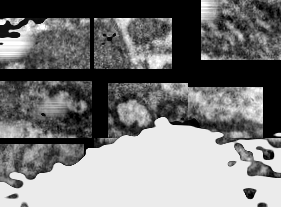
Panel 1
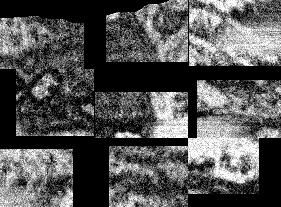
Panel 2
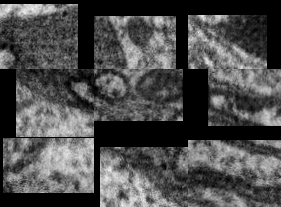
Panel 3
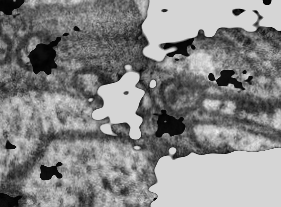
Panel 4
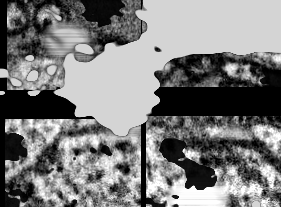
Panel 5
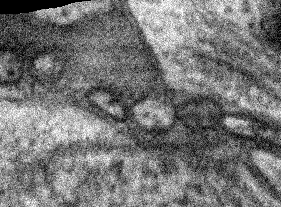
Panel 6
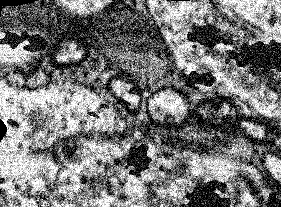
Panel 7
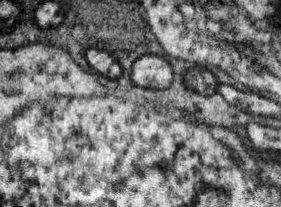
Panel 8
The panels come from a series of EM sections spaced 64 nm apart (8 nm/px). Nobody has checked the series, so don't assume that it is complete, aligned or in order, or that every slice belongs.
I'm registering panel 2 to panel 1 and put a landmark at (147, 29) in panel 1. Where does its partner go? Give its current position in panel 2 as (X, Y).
(170, 18)

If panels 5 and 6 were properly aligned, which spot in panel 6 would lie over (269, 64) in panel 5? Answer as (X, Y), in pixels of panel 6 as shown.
(267, 119)

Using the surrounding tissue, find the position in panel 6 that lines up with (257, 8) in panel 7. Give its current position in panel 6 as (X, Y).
(236, 12)

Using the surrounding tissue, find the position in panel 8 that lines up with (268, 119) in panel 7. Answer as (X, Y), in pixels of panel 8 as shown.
(246, 86)

